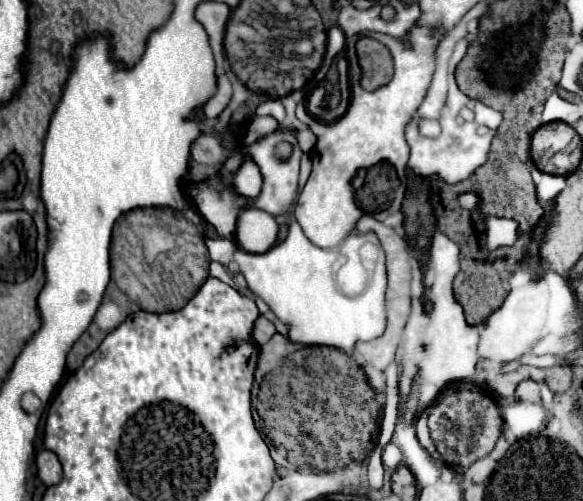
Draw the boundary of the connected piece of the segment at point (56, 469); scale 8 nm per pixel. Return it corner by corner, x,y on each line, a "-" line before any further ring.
40,451
36,455
36,467
38,467
38,479
44,485
58,485
62,481
62,465
54,453

